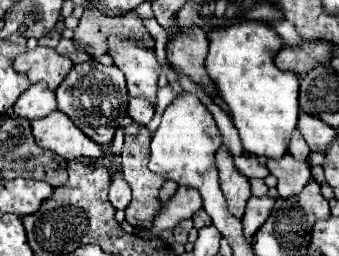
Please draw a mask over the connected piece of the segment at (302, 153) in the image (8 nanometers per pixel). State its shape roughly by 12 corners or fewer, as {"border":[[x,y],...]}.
{"border":[[294,131],[288,153],[306,161],[310,149],[300,131]]}

